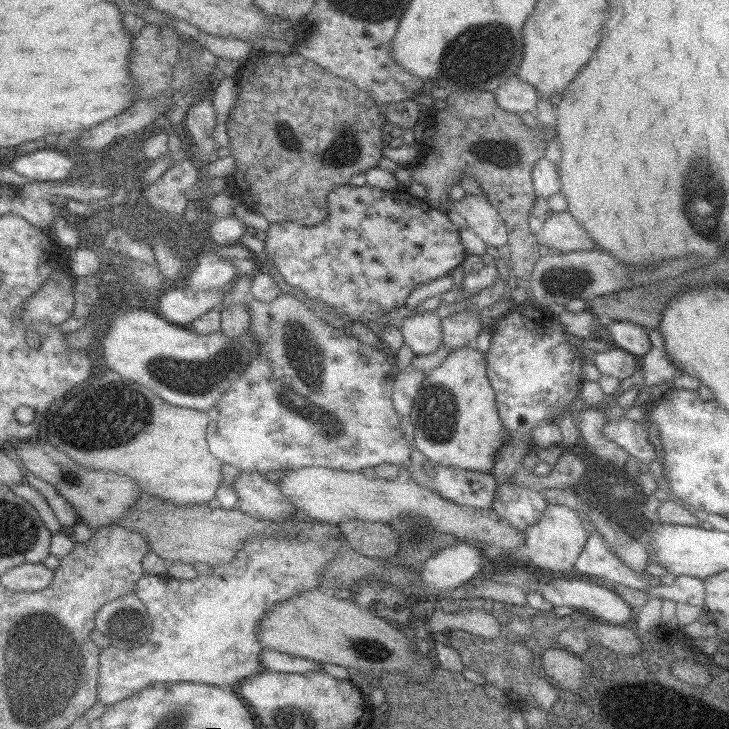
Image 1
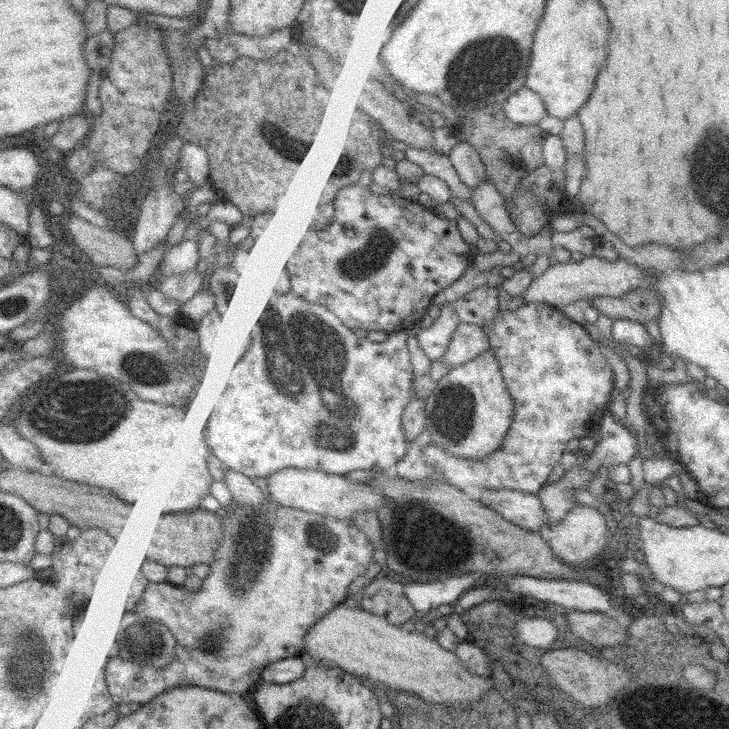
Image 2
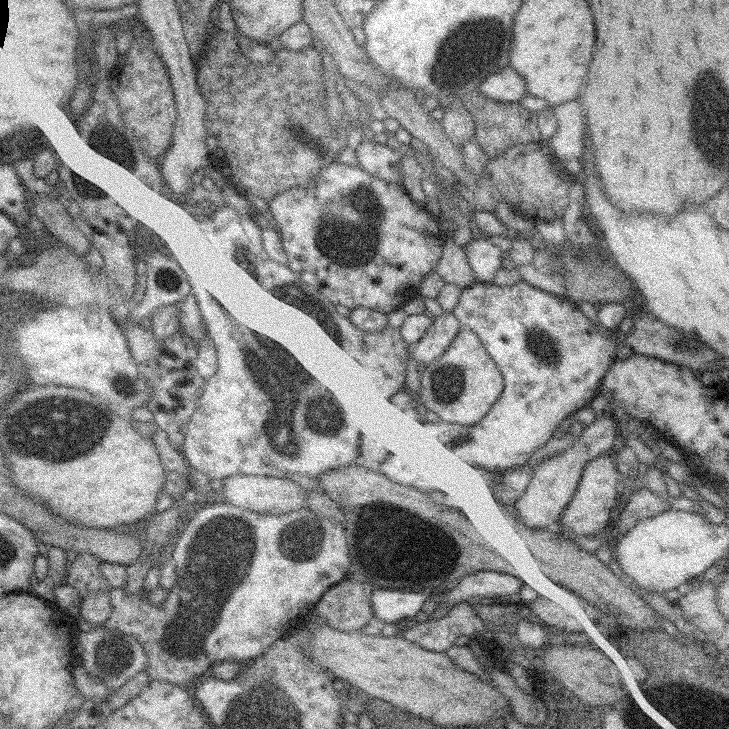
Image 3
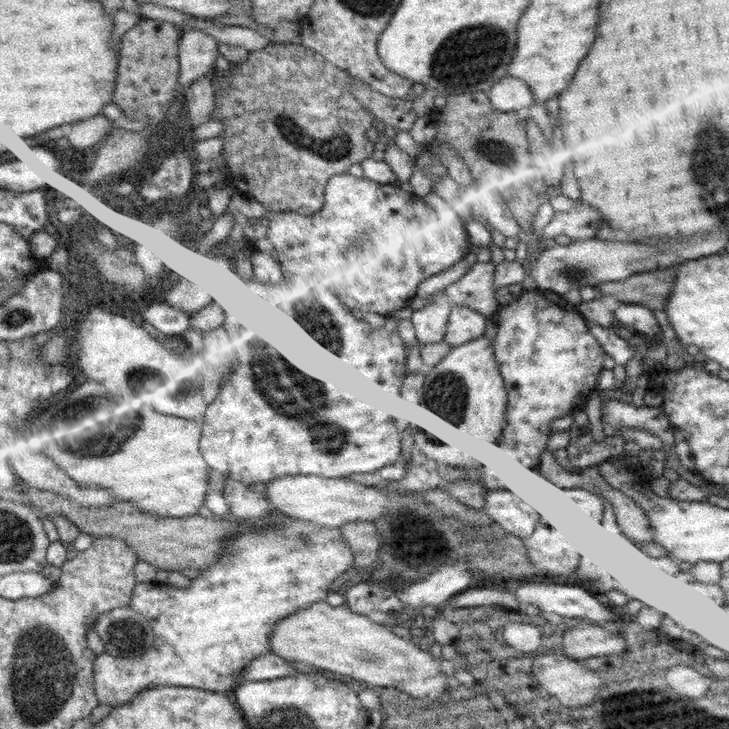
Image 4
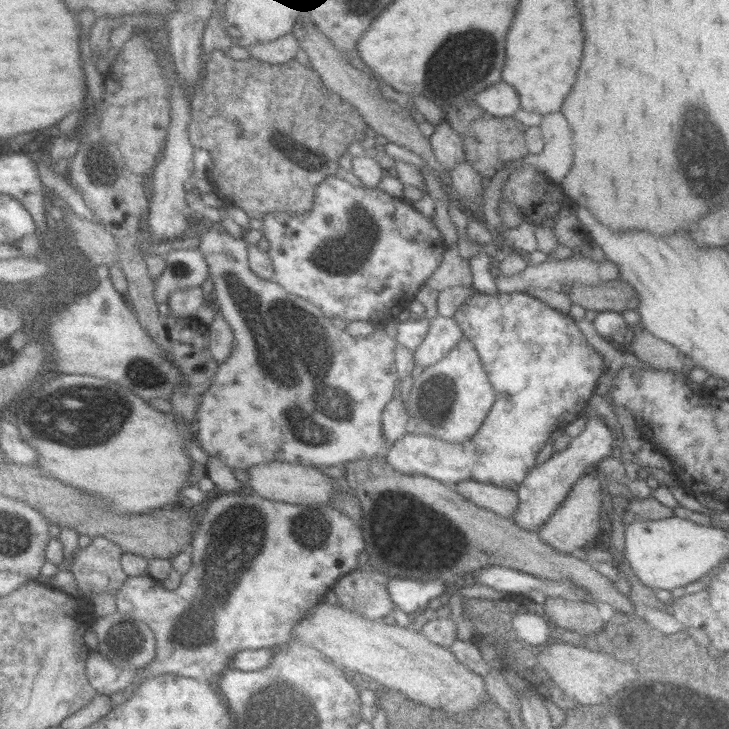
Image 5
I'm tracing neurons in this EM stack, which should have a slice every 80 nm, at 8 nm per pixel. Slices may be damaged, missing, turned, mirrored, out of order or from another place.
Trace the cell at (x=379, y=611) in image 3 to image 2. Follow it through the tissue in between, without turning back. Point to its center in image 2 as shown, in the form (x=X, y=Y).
(x=424, y=597)

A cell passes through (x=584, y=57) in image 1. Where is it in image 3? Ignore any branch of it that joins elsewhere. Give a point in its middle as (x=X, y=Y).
(x=553, y=32)

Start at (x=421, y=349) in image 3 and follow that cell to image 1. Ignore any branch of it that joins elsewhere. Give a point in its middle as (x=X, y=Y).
(x=460, y=329)

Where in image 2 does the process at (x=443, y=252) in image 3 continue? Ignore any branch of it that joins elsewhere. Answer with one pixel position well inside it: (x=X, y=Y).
(x=472, y=279)

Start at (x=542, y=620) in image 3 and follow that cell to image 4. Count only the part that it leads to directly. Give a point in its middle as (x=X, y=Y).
(x=584, y=639)

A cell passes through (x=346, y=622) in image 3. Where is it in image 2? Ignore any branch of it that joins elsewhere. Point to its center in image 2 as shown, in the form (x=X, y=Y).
(x=382, y=597)

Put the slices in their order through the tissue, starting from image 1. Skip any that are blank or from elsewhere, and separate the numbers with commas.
1, 4, 2, 5, 3

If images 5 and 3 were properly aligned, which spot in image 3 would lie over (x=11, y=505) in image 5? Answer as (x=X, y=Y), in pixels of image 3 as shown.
(x=0, y=516)

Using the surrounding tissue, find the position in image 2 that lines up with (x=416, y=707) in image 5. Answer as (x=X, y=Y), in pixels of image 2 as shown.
(x=427, y=712)

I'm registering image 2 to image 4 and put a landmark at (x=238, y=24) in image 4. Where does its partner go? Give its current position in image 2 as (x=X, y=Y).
(x=229, y=30)

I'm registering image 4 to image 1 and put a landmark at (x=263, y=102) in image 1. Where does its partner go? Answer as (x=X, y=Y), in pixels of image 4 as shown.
(x=266, y=92)

